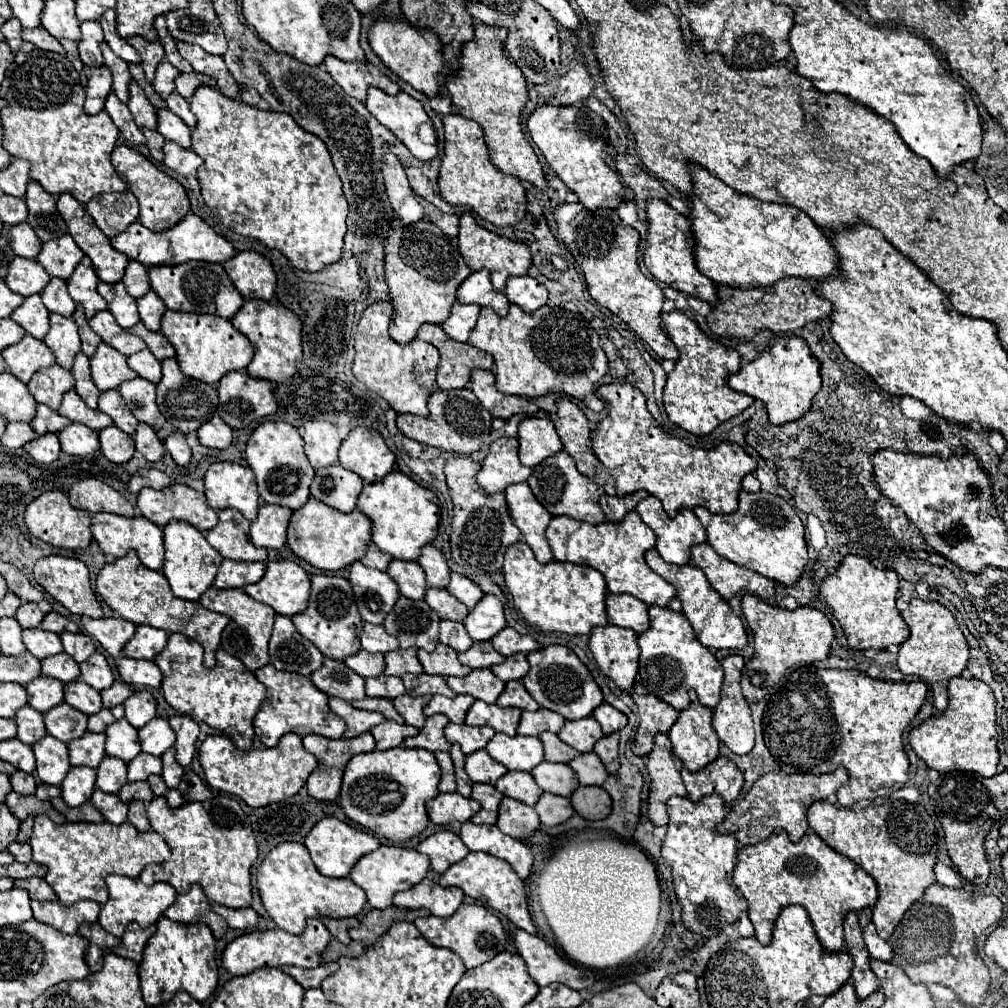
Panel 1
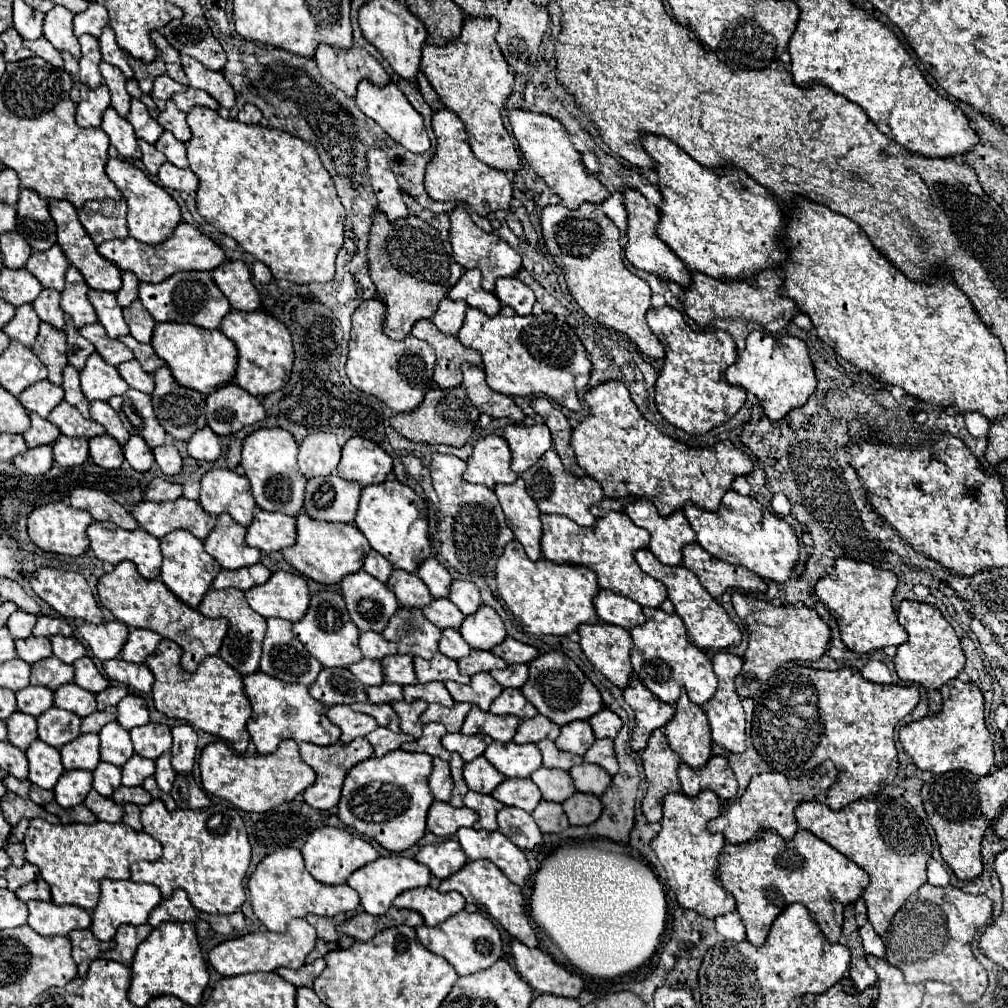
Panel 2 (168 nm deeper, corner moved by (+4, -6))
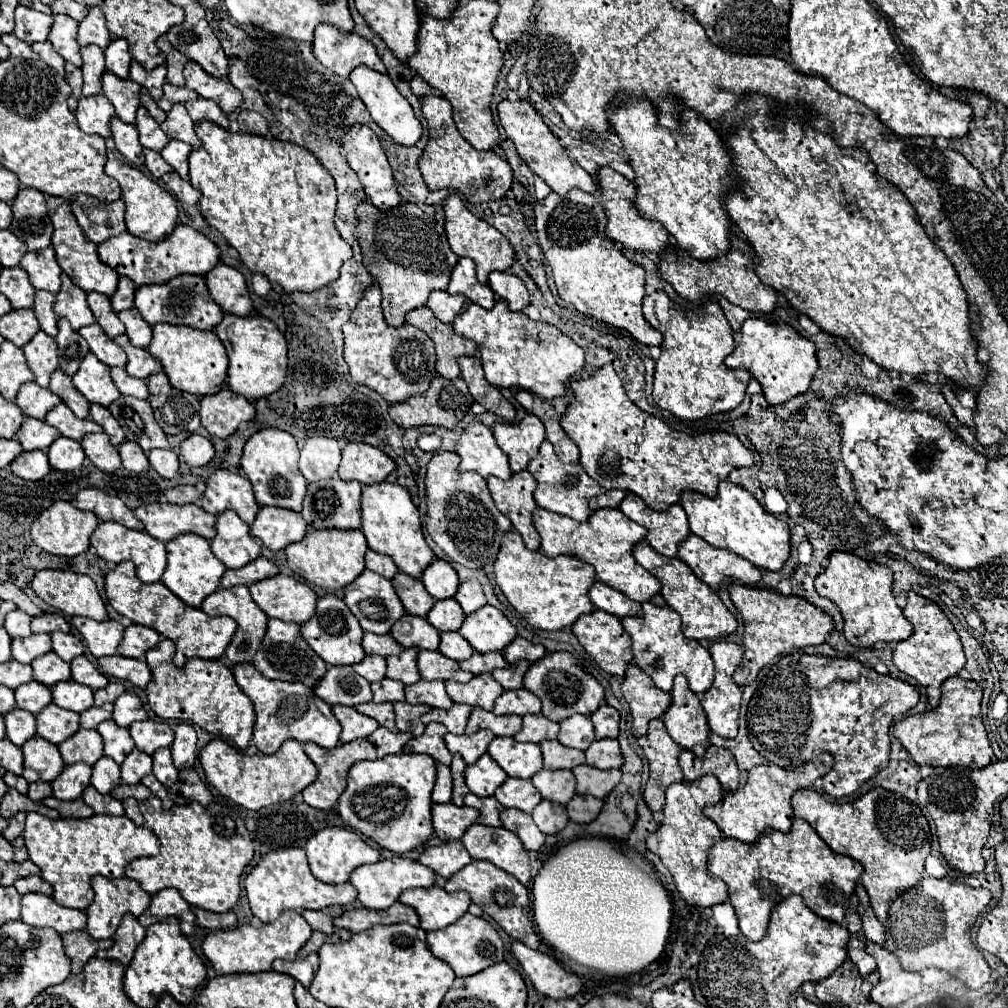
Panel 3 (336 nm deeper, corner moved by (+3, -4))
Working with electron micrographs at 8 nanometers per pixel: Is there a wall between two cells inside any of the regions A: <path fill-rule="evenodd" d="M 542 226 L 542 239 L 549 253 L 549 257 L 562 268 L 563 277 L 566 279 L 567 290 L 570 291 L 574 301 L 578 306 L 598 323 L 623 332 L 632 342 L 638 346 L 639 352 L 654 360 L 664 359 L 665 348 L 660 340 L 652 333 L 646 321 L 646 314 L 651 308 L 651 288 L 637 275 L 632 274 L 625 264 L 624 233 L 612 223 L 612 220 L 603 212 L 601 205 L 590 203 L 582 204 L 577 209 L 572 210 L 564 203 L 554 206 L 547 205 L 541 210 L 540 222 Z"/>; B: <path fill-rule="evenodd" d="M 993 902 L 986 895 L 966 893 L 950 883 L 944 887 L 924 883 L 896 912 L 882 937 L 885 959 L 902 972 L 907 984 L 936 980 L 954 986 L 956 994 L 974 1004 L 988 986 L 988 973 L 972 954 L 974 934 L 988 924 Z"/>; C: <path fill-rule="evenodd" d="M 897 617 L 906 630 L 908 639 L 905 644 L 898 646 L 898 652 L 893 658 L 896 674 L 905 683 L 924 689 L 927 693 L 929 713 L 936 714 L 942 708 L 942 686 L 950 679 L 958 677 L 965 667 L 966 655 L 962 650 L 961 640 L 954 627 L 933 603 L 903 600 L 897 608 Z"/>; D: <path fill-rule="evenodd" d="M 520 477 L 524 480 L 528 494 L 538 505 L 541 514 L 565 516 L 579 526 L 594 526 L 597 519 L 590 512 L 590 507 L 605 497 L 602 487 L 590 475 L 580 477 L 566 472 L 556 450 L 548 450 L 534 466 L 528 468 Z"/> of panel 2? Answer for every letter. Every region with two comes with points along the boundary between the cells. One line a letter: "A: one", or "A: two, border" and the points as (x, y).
A: one
B: one
C: one
D: one

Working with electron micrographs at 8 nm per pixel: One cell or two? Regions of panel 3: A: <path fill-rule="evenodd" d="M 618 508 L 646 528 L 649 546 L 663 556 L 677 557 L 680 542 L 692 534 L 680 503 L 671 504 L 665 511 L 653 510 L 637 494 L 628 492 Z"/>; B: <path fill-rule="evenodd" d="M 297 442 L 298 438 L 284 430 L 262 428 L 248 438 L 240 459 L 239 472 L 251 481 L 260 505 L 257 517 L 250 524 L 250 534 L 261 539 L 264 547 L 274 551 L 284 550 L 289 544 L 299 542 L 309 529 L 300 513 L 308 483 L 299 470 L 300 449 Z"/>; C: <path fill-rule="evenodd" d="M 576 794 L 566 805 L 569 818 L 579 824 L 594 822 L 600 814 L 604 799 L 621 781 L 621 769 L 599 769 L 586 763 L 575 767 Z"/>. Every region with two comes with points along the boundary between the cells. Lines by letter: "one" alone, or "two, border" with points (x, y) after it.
A: one
B: two, border (260, 506), (284, 507), (299, 513)
C: two, border (576, 793), (592, 795), (603, 799)

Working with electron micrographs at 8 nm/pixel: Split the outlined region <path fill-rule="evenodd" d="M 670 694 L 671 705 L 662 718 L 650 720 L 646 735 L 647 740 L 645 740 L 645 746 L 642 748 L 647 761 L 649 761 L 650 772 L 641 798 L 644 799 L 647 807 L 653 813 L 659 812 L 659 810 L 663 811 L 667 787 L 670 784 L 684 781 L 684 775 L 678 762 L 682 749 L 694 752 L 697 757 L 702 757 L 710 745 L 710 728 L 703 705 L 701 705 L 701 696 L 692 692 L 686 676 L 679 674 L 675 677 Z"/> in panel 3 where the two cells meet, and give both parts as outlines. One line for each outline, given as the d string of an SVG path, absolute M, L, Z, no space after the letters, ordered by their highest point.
M682 674L675 677L670 694L671 705L662 717L668 734L680 748L702 757L710 745L710 728L701 696L692 692L687 677Z
M662 718L650 720L642 750L649 761L649 779L641 798L651 812L663 811L665 792L670 784L684 781L678 758L682 748L671 738Z

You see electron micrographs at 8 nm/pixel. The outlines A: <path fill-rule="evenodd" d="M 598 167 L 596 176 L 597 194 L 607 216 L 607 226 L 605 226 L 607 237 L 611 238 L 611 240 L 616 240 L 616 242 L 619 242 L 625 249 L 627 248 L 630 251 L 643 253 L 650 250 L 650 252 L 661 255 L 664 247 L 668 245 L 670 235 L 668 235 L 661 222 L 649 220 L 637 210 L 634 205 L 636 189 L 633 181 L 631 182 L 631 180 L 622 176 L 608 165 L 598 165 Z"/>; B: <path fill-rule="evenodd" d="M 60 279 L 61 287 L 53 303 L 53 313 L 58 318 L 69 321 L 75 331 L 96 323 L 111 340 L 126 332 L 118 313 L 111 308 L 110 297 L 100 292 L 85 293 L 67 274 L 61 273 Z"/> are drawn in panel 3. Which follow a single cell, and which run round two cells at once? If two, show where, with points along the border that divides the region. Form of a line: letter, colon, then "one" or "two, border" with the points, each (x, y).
A: one
B: two, border (87, 293), (85, 297), (86, 302), (94, 322)

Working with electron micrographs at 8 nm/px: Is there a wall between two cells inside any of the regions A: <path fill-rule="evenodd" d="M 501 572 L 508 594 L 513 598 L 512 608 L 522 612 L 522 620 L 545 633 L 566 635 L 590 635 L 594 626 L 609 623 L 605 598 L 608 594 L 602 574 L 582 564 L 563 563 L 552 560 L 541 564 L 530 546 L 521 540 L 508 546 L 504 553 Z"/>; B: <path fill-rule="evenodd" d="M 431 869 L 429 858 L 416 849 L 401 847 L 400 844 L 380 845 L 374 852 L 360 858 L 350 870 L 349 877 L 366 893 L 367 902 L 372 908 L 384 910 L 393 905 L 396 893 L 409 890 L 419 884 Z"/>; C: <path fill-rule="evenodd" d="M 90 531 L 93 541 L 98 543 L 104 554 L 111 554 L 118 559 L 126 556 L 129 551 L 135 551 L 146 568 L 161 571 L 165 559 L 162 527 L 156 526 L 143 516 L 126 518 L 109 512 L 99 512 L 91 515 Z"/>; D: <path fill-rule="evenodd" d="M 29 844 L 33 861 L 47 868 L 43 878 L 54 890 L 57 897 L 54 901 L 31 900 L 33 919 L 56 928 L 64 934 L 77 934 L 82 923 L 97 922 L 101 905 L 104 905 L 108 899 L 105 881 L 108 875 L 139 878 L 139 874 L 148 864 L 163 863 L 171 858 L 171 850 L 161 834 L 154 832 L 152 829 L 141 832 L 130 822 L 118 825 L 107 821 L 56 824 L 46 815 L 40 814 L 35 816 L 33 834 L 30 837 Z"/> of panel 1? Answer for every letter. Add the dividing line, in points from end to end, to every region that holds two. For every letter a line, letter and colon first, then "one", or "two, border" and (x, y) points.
A: one
B: one
C: one
D: two, border (57, 898), (64, 904), (70, 904), (81, 899), (92, 899), (100, 905)

